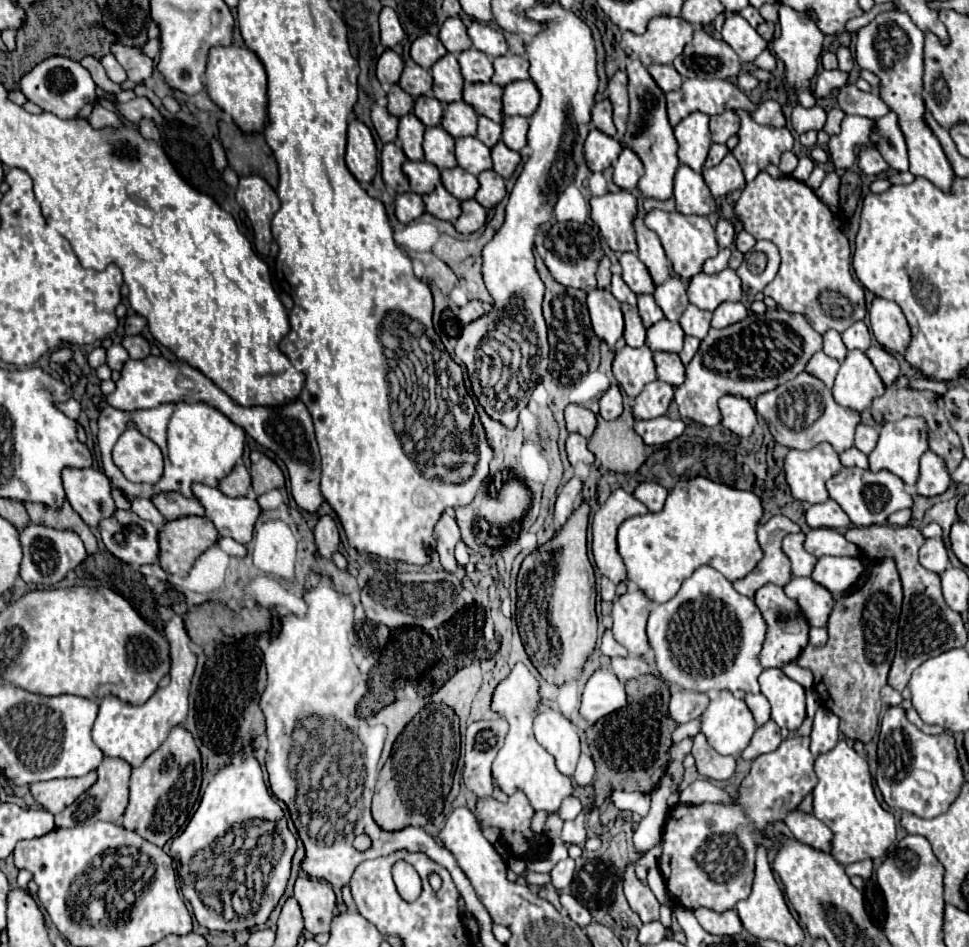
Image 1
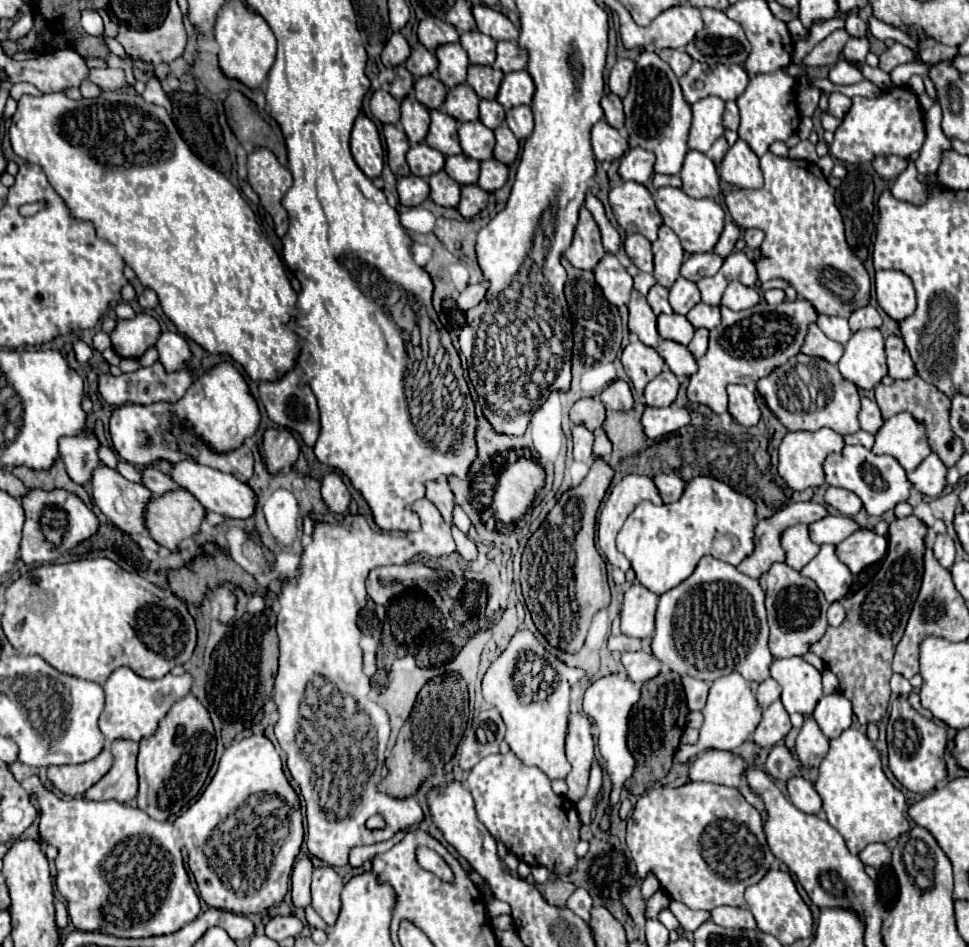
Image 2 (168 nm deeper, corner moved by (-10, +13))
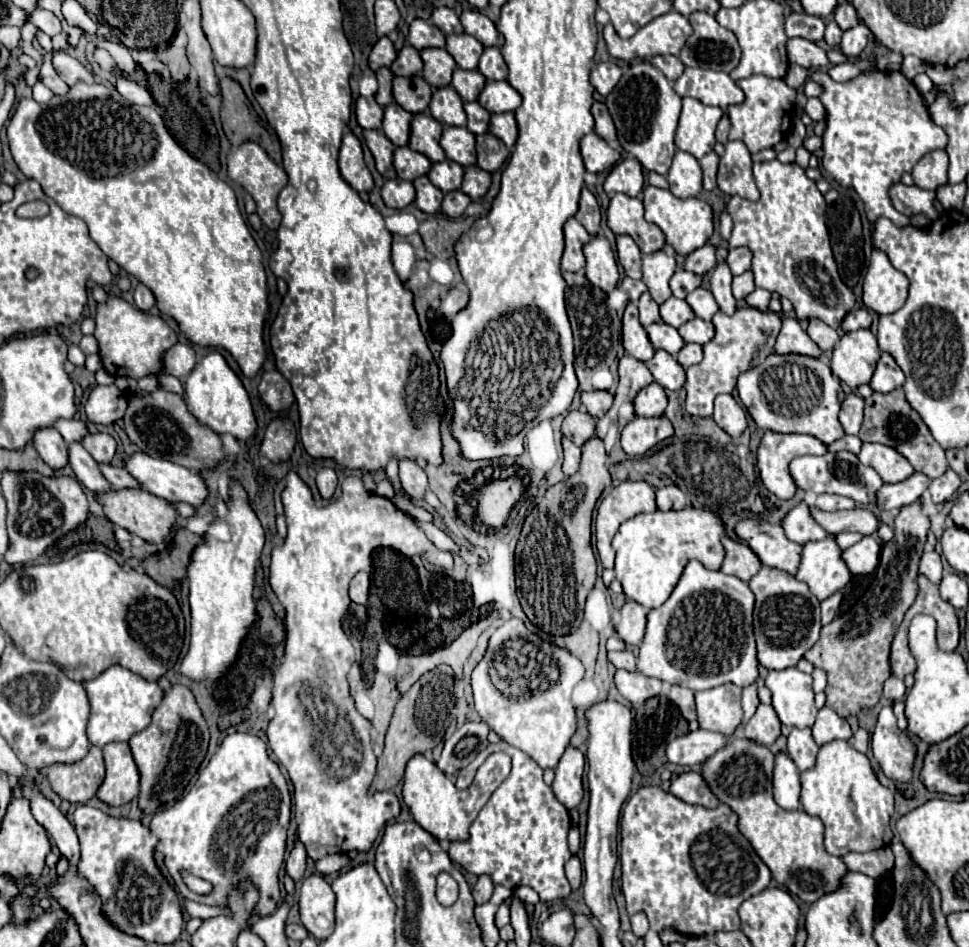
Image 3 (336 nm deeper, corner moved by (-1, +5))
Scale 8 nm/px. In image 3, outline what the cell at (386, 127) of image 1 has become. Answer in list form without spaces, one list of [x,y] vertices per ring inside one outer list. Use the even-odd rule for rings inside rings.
[[[358,97],[356,101],[356,121],[362,129],[380,129],[384,111],[372,97]]]

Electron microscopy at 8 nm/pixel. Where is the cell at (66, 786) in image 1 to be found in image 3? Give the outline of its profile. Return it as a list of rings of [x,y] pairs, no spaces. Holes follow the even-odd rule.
[[[90,747],[88,755],[72,765],[56,763],[46,767],[52,789],[70,803],[88,803],[104,781],[104,759],[100,747]]]

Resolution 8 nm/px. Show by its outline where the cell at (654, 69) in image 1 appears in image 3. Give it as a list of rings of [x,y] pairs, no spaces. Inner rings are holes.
[[[658,55],[652,59],[652,65],[658,67],[670,81],[676,81],[676,77],[680,77],[680,73],[684,73],[682,61],[674,55]]]

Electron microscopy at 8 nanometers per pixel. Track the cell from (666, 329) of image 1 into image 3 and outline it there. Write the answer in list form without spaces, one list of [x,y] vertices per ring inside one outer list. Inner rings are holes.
[[[666,323],[648,325],[646,333],[648,333],[648,339],[654,345],[654,349],[664,349],[670,355],[676,355],[684,345],[684,339],[680,337],[680,333]]]

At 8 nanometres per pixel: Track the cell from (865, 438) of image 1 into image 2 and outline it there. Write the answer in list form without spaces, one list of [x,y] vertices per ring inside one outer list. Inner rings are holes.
[[[867,397],[861,399],[861,411],[859,411],[859,423],[861,423],[861,429],[875,435],[877,429],[881,429],[883,425],[883,417],[881,417],[881,411],[879,407],[869,401]]]

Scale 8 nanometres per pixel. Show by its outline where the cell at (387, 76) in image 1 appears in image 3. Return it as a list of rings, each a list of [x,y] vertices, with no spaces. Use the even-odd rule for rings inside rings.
[[[380,37],[370,51],[370,69],[376,71],[380,67],[390,67],[394,59],[396,59],[396,51],[392,41],[388,37]]]

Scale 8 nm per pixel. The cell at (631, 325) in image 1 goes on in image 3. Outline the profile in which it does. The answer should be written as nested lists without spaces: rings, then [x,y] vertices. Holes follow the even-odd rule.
[[[628,303],[624,311],[624,329],[622,329],[622,343],[628,355],[650,361],[654,357],[654,347],[644,331],[644,327],[638,321],[638,307],[634,303]]]

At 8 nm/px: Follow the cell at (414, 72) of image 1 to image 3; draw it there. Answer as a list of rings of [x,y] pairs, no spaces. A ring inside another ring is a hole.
[[[406,45],[398,51],[398,57],[396,61],[390,65],[392,73],[394,75],[402,75],[402,77],[408,77],[408,75],[418,75],[422,73],[422,59],[420,59],[420,53],[416,49],[412,49],[412,45]]]

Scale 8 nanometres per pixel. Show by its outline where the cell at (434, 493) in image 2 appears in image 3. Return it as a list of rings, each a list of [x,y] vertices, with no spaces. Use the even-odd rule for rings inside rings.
[[[402,457],[398,461],[398,467],[400,467],[400,483],[406,489],[406,493],[416,499],[422,499],[424,491],[428,487],[428,477],[426,477],[424,469],[416,461],[406,459],[406,457]]]

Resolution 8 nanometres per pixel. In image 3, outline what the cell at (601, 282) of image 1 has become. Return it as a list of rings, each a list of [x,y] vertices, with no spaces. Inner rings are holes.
[[[586,187],[582,189],[578,213],[574,217],[584,225],[584,229],[590,235],[598,235],[600,233],[600,205],[598,205],[596,197]]]

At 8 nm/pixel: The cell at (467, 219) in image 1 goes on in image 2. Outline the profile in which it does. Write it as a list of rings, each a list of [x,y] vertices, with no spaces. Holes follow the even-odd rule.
[[[463,185],[461,187],[461,201],[457,205],[457,211],[465,217],[471,219],[477,213],[481,213],[489,203],[489,193],[483,191],[479,185]]]

